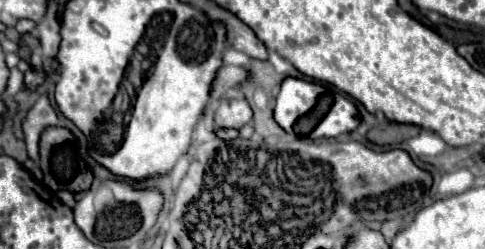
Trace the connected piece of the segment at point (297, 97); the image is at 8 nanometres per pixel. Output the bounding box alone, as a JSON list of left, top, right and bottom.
[274,77,326,133]

